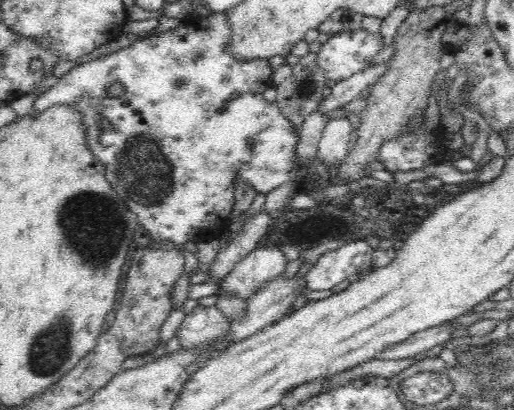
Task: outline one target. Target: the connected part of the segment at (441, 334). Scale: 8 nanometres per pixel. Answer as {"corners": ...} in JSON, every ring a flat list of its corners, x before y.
{"corners":[[456,324,452,326,438,325,418,331,412,337,408,337,406,341,388,345,382,353,378,353,376,360,402,360,424,355,425,352,450,340,454,329,456,329]]}

